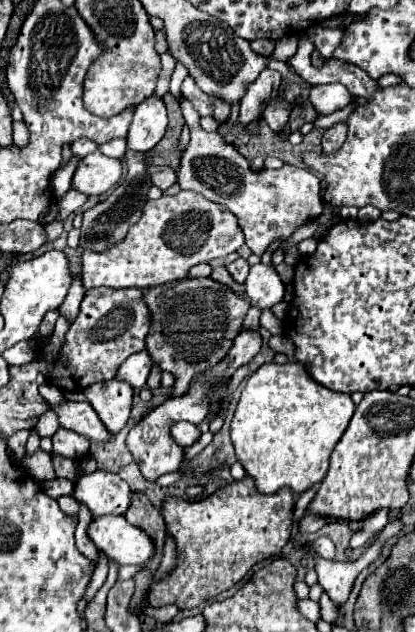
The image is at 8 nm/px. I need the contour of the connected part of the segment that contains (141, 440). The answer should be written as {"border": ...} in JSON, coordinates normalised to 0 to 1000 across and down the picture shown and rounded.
{"border":[[[467,604],[467,611],[458,611],[453,623],[429,627],[429,630],[405,630],[395,639],[366,646],[337,668],[333,674],[323,674],[308,687],[308,712],[323,722],[323,731],[333,734],[342,753],[361,763],[376,763],[386,753],[419,747],[434,741],[439,725],[443,725],[443,709],[429,706],[424,699],[414,699],[410,693],[410,674],[434,668],[434,665],[453,665],[453,668],[492,668],[496,655],[506,652],[506,617],[496,617],[496,604]]]}

